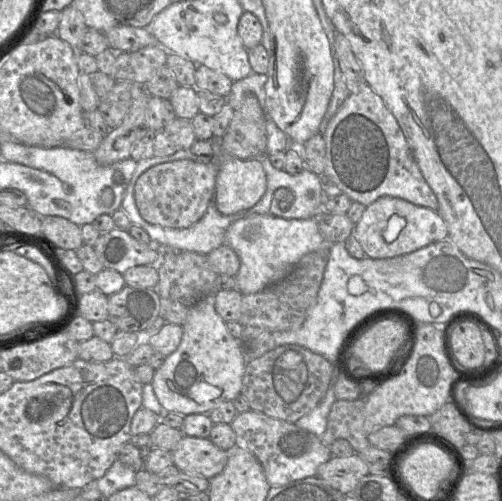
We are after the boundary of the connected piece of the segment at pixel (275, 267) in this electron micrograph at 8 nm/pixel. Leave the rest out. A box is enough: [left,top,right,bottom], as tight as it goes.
[225,214,326,295]

